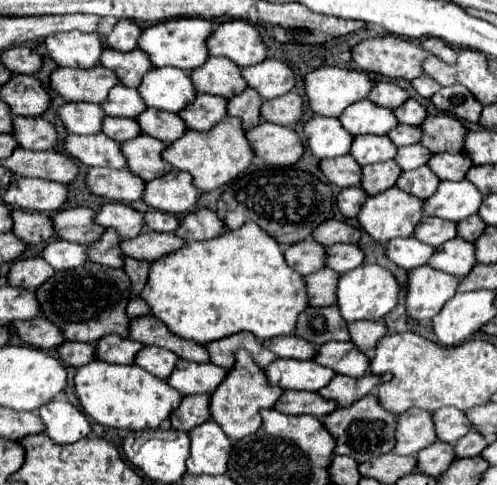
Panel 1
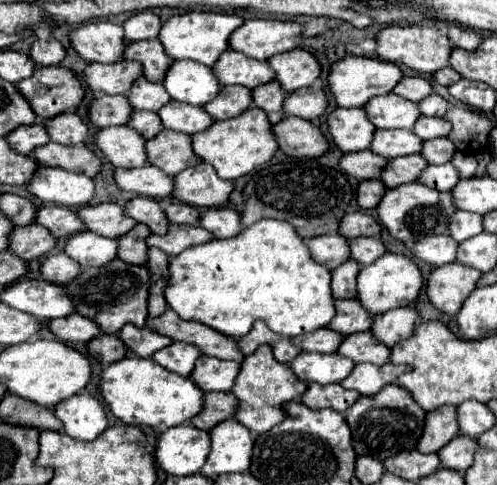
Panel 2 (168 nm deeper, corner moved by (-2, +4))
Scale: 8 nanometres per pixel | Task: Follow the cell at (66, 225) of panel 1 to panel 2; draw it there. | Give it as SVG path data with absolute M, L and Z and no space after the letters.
M99 203L99 205L87 205L81 211L77 211L85 227L93 233L99 233L103 237L119 239L123 233L131 231L137 221L125 215L123 205L119 203Z

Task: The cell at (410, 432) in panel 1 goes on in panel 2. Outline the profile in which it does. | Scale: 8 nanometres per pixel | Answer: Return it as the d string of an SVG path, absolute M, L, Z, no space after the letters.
M445 405L435 411L429 411L423 437L417 443L417 451L435 453L443 445L447 445L459 433L459 423L455 421L455 417L457 405Z

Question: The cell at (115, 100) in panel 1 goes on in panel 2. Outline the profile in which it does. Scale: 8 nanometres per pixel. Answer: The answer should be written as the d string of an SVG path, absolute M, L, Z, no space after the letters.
M145 77L133 83L127 97L135 109L145 109L145 111L159 111L163 105L171 101L171 95L163 89L161 83L151 83Z

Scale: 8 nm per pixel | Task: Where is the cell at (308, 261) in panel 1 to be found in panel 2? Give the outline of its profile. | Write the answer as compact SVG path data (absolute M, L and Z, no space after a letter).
M339 233L313 237L309 241L309 251L311 251L313 259L319 261L321 265L325 265L327 269L335 269L335 267L339 267L343 261L347 261L351 257L349 239L345 239Z

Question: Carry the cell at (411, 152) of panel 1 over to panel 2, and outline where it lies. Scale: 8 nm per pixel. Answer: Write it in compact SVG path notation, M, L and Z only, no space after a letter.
M447 137L443 139L431 139L423 143L423 151L421 155L431 163L431 165L443 165L449 163L453 153L455 153L455 145L451 141L447 141Z

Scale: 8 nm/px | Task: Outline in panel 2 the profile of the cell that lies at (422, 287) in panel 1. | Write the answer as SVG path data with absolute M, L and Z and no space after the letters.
M449 263L437 267L427 283L427 295L431 303L443 313L455 315L463 301L471 295L481 273L463 263Z

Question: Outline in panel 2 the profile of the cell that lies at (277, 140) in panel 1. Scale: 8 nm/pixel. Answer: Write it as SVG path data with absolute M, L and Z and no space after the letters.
M285 117L273 125L273 133L281 151L295 160L315 159L331 149L331 143L323 135L321 127L301 117Z

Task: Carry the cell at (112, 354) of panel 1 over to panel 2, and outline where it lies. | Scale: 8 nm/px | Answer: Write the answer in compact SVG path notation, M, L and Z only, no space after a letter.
M125 325L121 329L121 339L127 345L129 353L137 355L137 357L151 357L155 351L171 345L173 341L169 341L169 337L155 333L149 327L135 327L135 325Z

